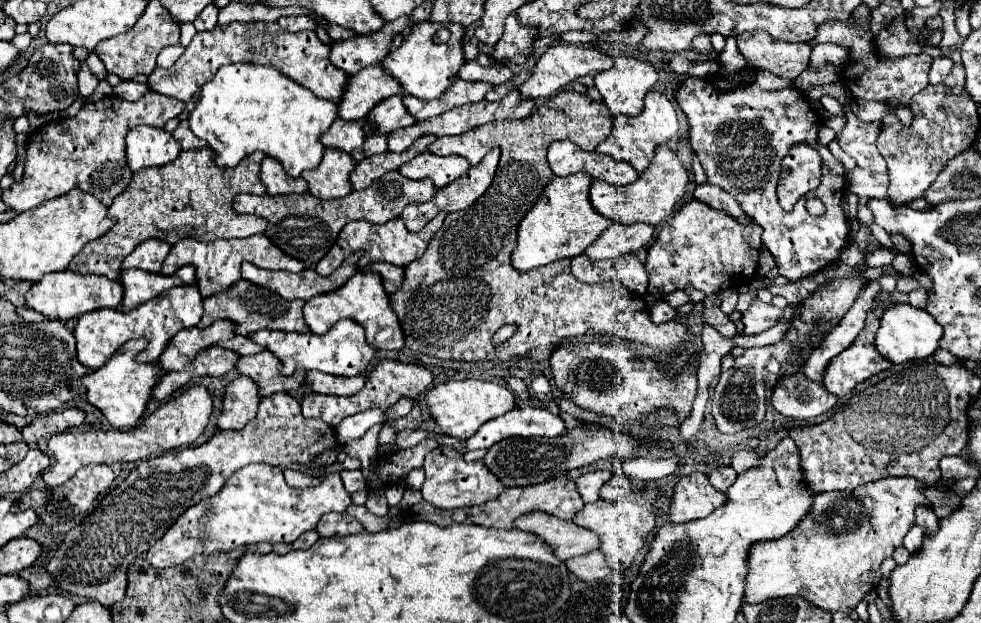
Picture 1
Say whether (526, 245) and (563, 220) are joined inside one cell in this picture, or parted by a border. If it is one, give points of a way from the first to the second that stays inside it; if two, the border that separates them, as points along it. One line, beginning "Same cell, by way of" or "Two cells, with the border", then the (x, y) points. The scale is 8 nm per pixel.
Same cell, by way of (546, 235)

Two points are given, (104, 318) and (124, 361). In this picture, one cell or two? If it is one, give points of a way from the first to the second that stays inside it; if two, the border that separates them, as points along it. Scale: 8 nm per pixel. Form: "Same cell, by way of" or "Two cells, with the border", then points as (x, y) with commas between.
Two cells, with the border (90, 370), (97, 370), (103, 367), (113, 357), (115, 351), (127, 341), (145, 338), (148, 341), (145, 350)

